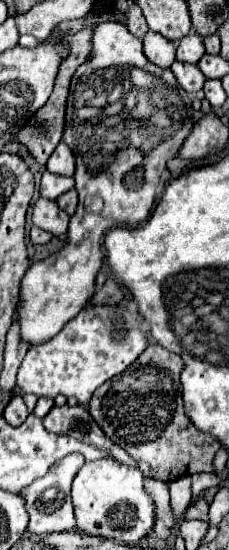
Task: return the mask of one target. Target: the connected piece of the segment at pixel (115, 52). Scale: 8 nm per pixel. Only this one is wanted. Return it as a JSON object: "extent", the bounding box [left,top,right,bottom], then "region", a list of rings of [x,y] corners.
{"extent":[21,22,195,344],"region":[[[123,22],[99,24],[93,34],[93,50],[71,80],[63,130],[63,140],[73,150],[77,162],[73,178],[79,206],[71,216],[67,244],[57,254],[33,262],[21,282],[21,338],[29,344],[55,336],[91,300],[95,278],[103,264],[103,236],[113,226],[135,226],[149,216],[167,162],[177,156],[195,126],[195,122],[149,122],[149,104],[127,104],[125,74],[121,74],[123,78],[119,76],[119,80],[117,74],[115,80],[103,78],[103,74],[105,70],[117,68],[125,72],[129,66],[157,78],[163,78],[165,72],[145,58],[141,40],[135,38]]]}

